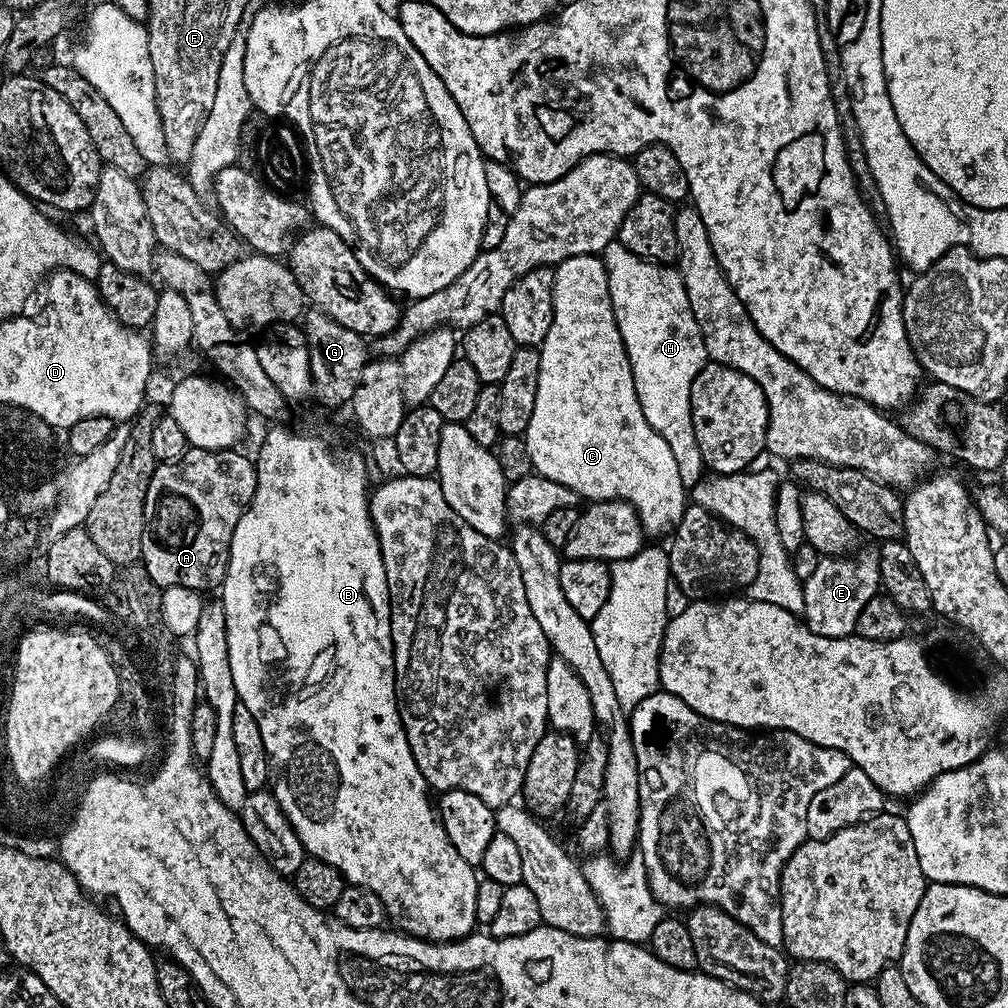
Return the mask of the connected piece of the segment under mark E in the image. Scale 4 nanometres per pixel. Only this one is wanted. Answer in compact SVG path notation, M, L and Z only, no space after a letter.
M875 551L864 552L861 556L852 555L856 554L821 558L813 576L803 581L805 608L802 619L814 634L835 640L853 635L858 614L862 614L866 602L881 591L879 555Z

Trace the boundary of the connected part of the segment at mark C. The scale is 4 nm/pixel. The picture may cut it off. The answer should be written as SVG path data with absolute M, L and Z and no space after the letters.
M599 255L575 256L566 258L554 268L554 314L550 322L550 330L546 338L538 345L540 350L540 369L538 370L538 398L534 398L534 414L530 418L530 426L523 437L530 450L533 469L539 475L550 478L570 490L574 490L585 501L624 500L638 514L641 526L649 537L671 533L682 518L686 507L686 489L682 486L682 477L678 475L678 462L674 462L674 454L670 454L670 446L666 446L666 438L658 434L646 422L646 414L642 414L642 406L638 402L638 394L634 386L634 374L630 370L630 358L626 354L626 346L622 342L622 334L618 330L618 322L614 318L614 310L610 302L608 289L608 271Z

